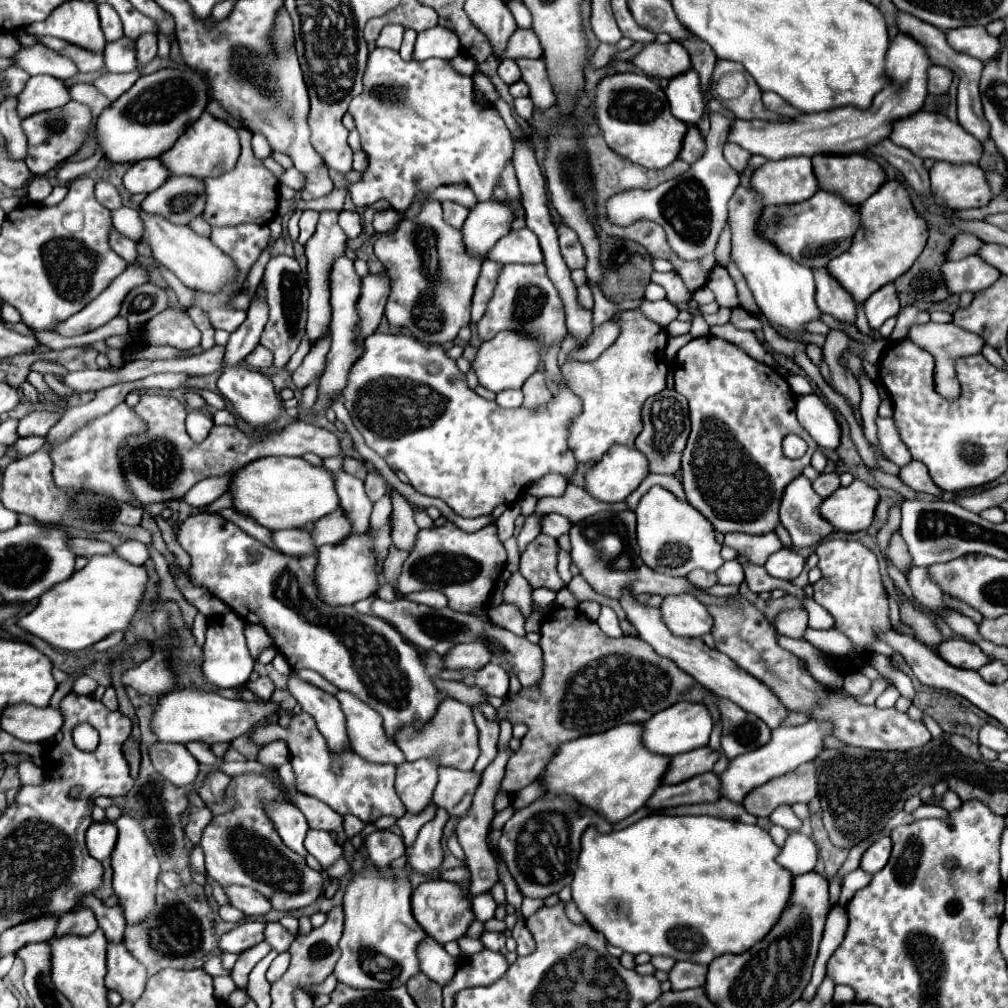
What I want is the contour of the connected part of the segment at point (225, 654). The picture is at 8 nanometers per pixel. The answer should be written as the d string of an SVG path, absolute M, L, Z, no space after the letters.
M235 612L207 620L207 632L205 632L207 640L203 646L203 654L205 654L203 672L207 680L219 688L237 688L245 684L249 680L249 674L253 672L255 660L247 650L243 628L245 628L245 622L239 616L235 616Z

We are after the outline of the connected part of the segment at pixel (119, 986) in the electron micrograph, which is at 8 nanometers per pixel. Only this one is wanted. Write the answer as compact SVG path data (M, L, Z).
M107 942L107 976L105 986L135 1002L145 990L147 972L125 948L123 942Z

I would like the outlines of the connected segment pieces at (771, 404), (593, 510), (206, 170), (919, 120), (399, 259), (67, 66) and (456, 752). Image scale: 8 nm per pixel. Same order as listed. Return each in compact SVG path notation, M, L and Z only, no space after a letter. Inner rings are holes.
M717 336L693 338L689 344L685 344L679 350L675 362L677 362L675 390L687 396L689 416L691 416L691 436L687 440L687 448L683 450L683 464L681 464L687 500L695 504L695 508L711 524L715 524L715 530L721 534L773 532L781 524L779 504L787 484L799 478L803 468L811 464L813 452L819 448L795 416L793 390L777 370L753 360L735 344ZM783 432L797 434L809 444L809 450L803 458L791 460L783 454L781 448Z
M569 484L565 496L561 496L561 498L541 498L537 508L535 508L535 514L559 512L559 514L567 516L569 520L577 522L577 520L583 520L585 516L597 514L597 512L601 512L605 508L625 510L627 506L623 502L619 502L619 504L603 504L603 502L595 500L591 494L587 494L583 488L579 488L575 484Z
M203 112L203 116L187 128L187 132L161 156L163 164L169 168L171 174L185 174L195 178L213 178L229 172L239 158L239 136L237 130L227 124L225 120L219 120L211 116L209 112Z
M919 110L907 118L895 120L891 124L891 132L889 138L903 148L909 148L913 154L921 156L921 158L933 158L933 160L945 160L951 164L963 164L963 162L971 162L977 164L981 154L983 154L983 146L977 138L973 138L969 132L965 132L957 122L951 122L945 114L941 112L929 112L929 110Z
M427 202L419 216L415 216L413 220L403 220L395 226L395 230L381 236L375 242L375 254L391 276L391 296L385 308L385 316L391 326L407 328L419 342L441 346L453 342L463 326L471 326L471 296L479 278L481 260L467 256L461 232L457 228L451 228L443 220L441 204Z
M43 44L21 46L21 50L13 54L13 64L31 76L49 74L53 78L65 80L65 78L71 78L73 74L77 74L77 66L69 58L65 58L57 52L51 52Z
M443 698L437 706L435 716L427 724L423 724L421 730L411 726L399 728L399 732L395 734L395 742L403 750L405 758L411 762L417 758L429 758L437 760L439 766L451 766L457 770L471 770L480 755L473 710L469 704L463 704L455 698Z

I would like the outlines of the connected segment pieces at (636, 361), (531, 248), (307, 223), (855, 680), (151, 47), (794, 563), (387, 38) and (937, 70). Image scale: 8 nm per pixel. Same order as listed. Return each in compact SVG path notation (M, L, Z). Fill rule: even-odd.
M617 310L613 320L619 324L619 338L593 362L587 364L565 364L561 370L569 380L571 390L583 398L583 412L571 424L569 432L569 448L581 464L595 464L613 444L633 446L635 438L641 432L641 406L643 402L661 392L665 388L667 364L665 364L665 346L667 346L667 330L653 320L649 320L641 310Z
M521 228L503 236L487 254L487 258L497 260L501 264L539 264L543 262L543 252L539 248L539 240L535 232L529 228Z
M315 210L303 212L303 216L299 220L299 228L301 228L301 234L299 234L299 240L297 240L299 244L305 244L313 236L313 232L317 228L317 220L319 220L319 212L315 212Z
M859 671L844 677L843 689L855 697L867 693L870 687L871 681Z
M143 34L135 42L137 46L137 64L147 66L157 56L157 36L155 34Z
M781 548L779 552L771 554L769 560L765 562L765 570L773 578L781 578L781 580L797 578L803 566L805 566L805 558L793 548Z
M389 24L389 26L385 26L383 30L381 30L381 34L379 34L379 38L377 38L377 46L379 48L399 48L401 46L401 40L403 40L403 26L399 26L399 24Z
M931 66L927 70L927 86L929 86L929 94L937 96L937 94L947 94L953 82L953 72L945 66Z

